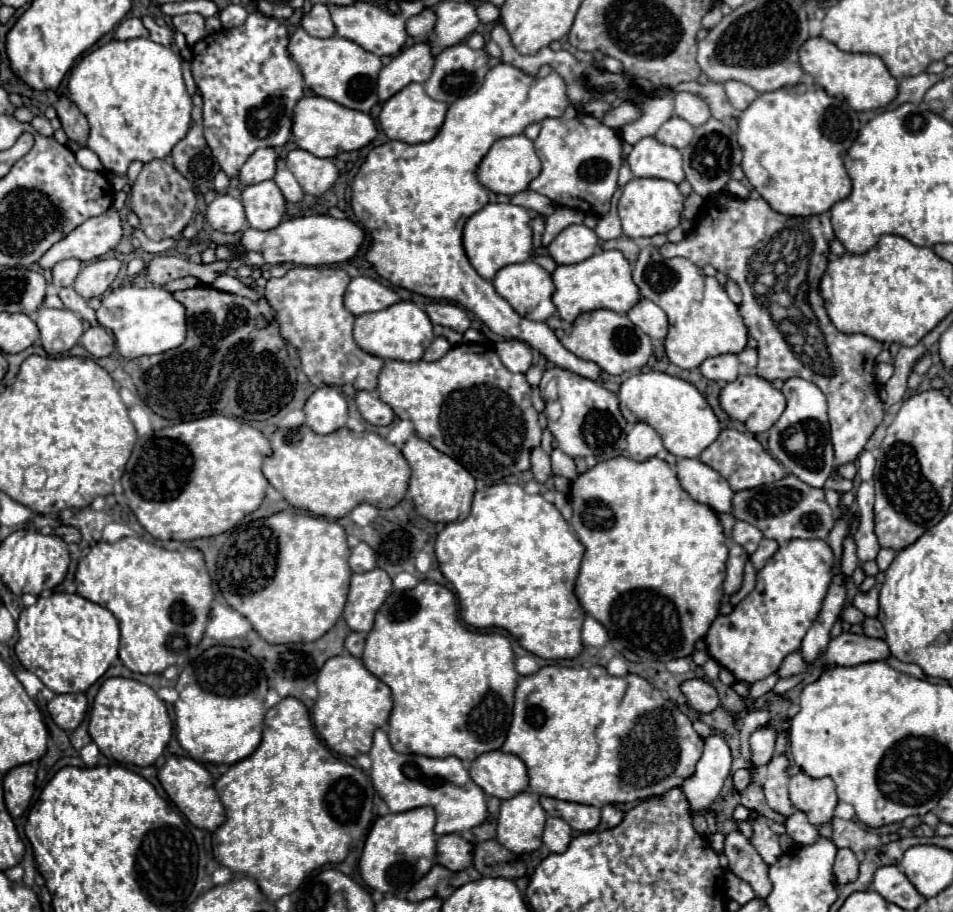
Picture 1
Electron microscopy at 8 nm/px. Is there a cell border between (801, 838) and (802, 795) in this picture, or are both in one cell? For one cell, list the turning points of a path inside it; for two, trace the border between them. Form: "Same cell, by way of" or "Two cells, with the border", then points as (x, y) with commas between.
Two cells, with the border (796, 809), (801, 810), (801, 812), (804, 812), (806, 814), (806, 817), (809, 819), (809, 822), (811, 822), (811, 824), (814, 824), (818, 828)

